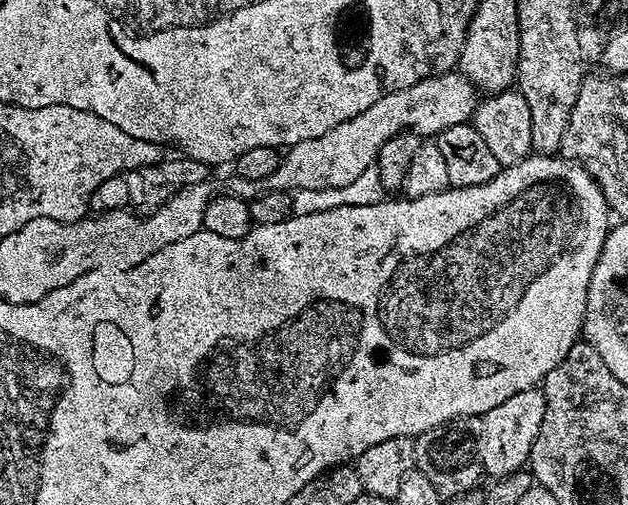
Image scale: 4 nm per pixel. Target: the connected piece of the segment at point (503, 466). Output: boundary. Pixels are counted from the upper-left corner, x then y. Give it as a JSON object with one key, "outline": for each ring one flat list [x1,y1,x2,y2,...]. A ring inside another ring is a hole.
{"outline":[[534,387,511,395,511,399,503,399,499,407,491,407,491,411,481,414,481,429,476,430,477,446,481,468,488,476,490,473,490,478,506,477,528,466,531,447,535,447,539,427,543,427,544,410,545,390]]}

